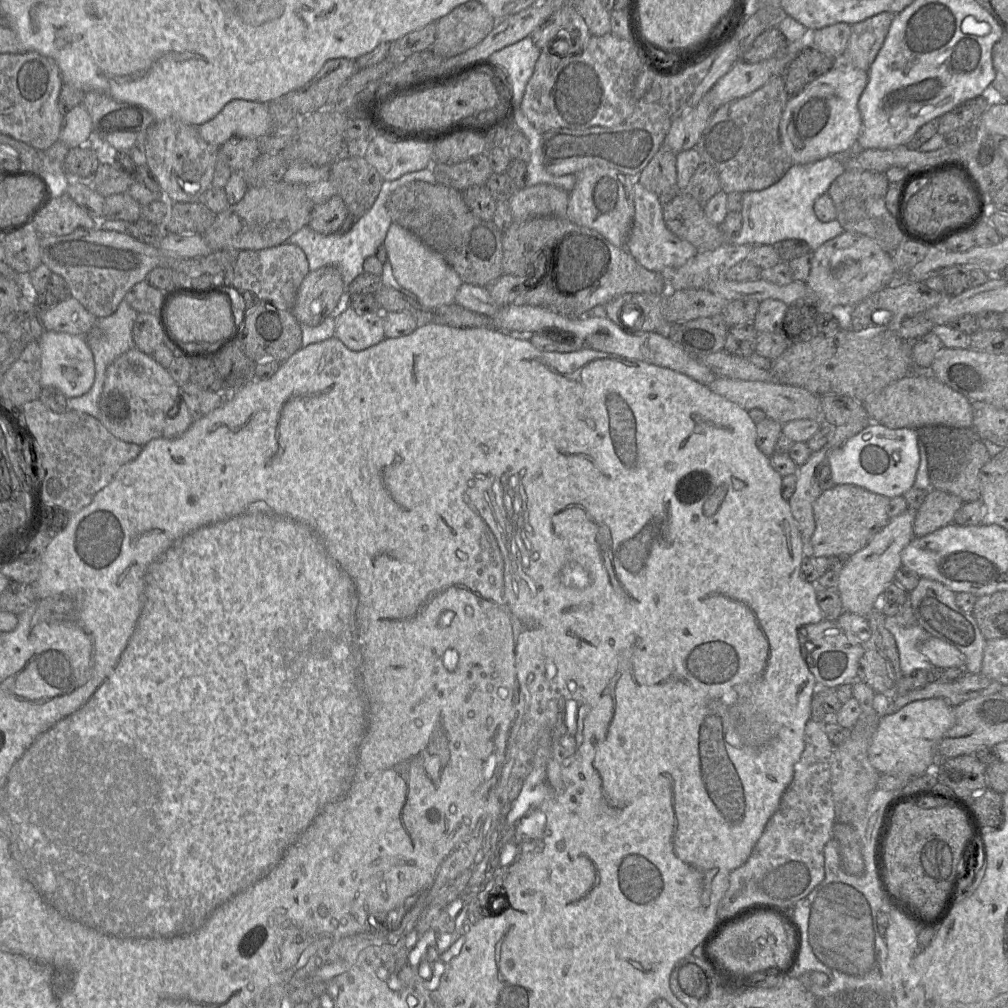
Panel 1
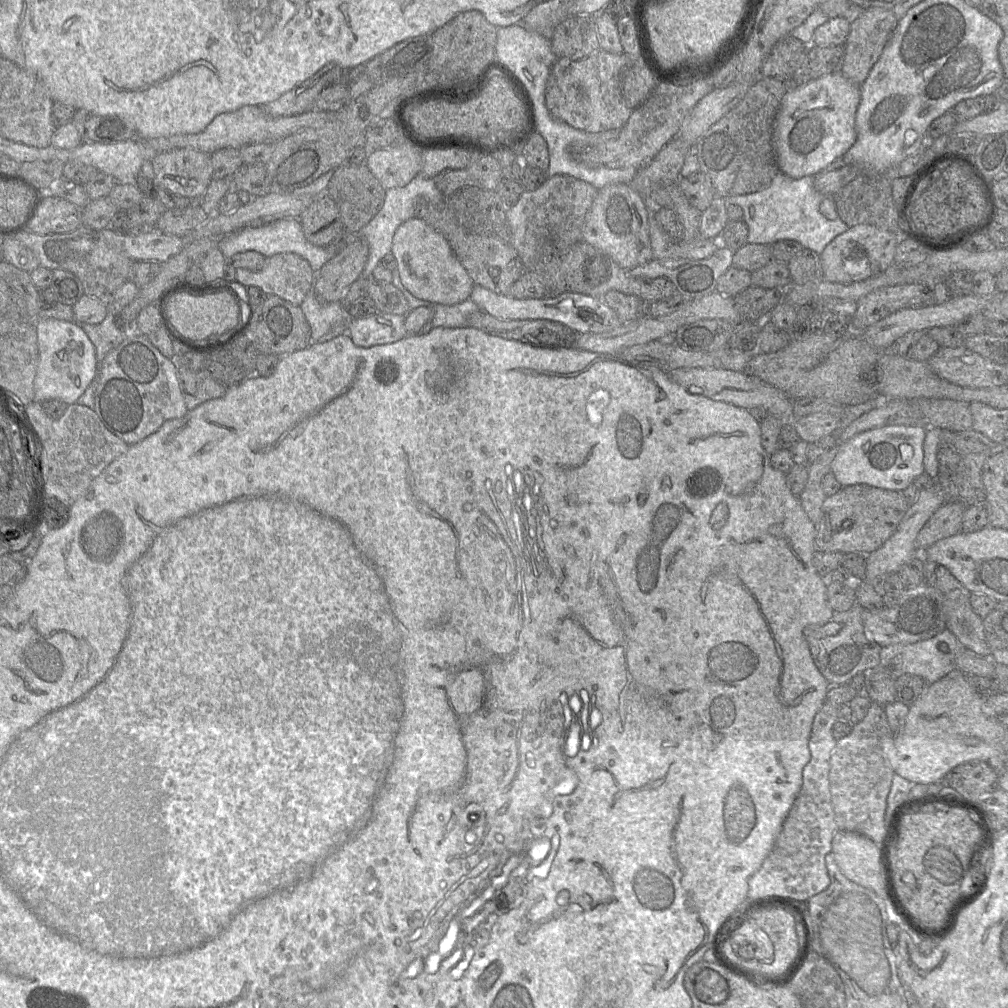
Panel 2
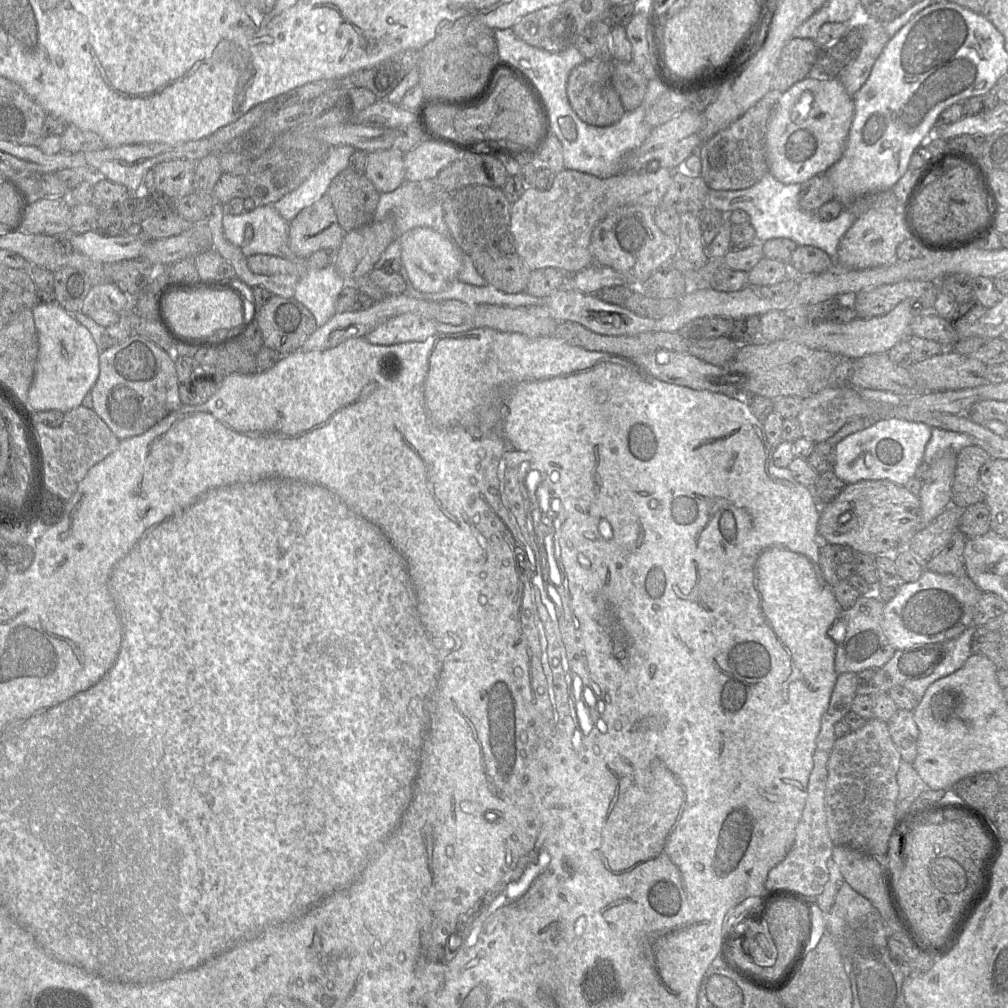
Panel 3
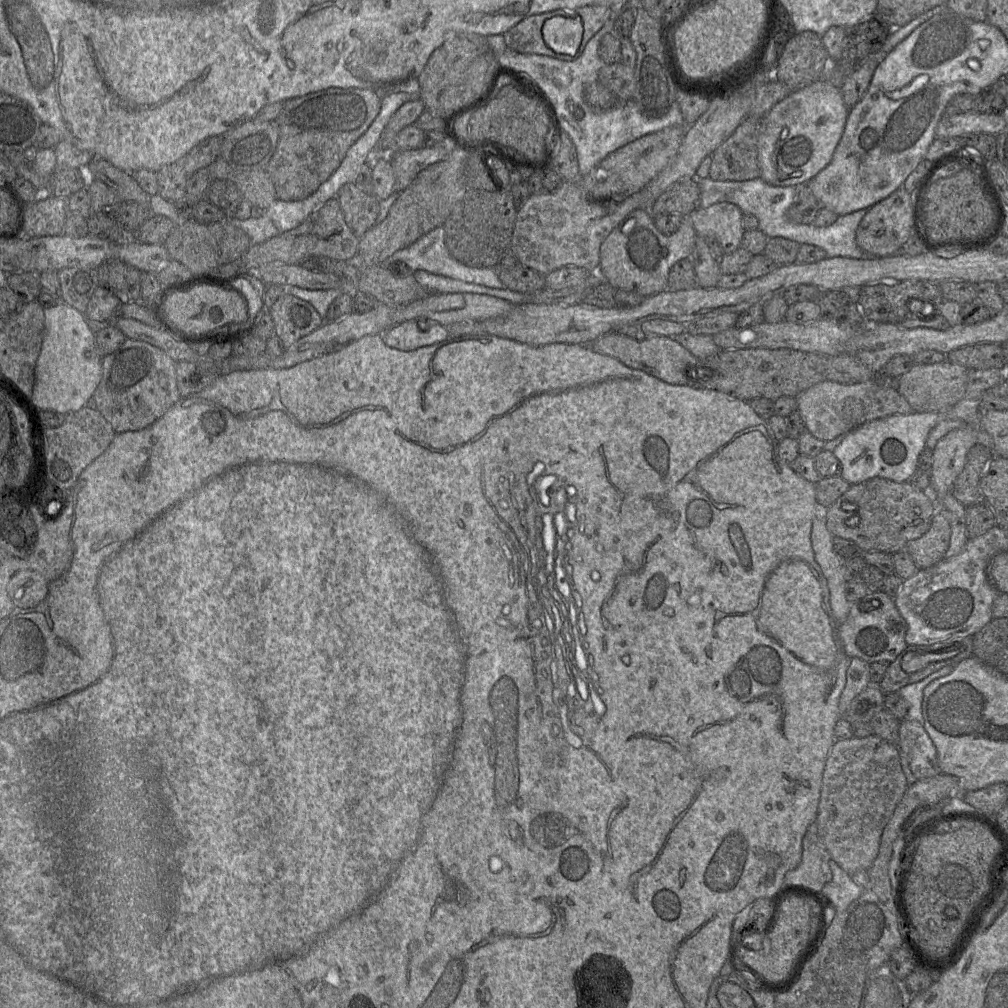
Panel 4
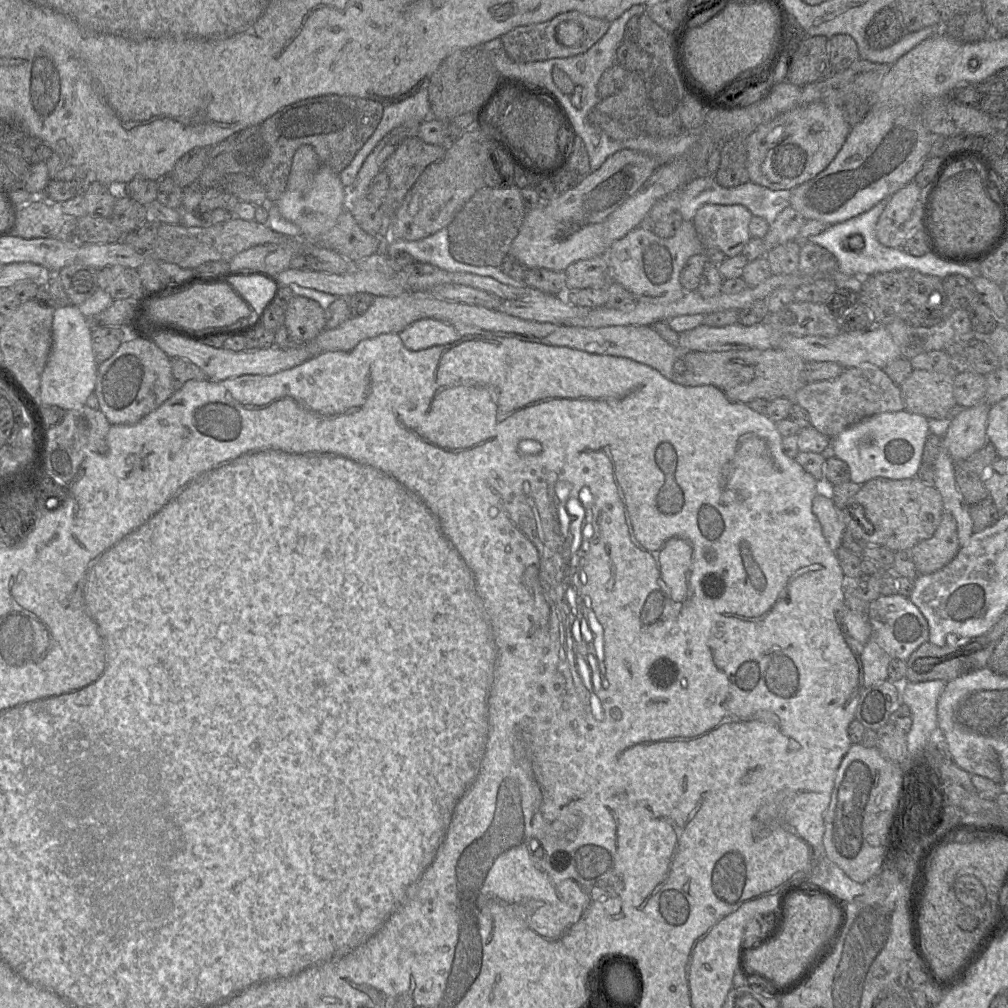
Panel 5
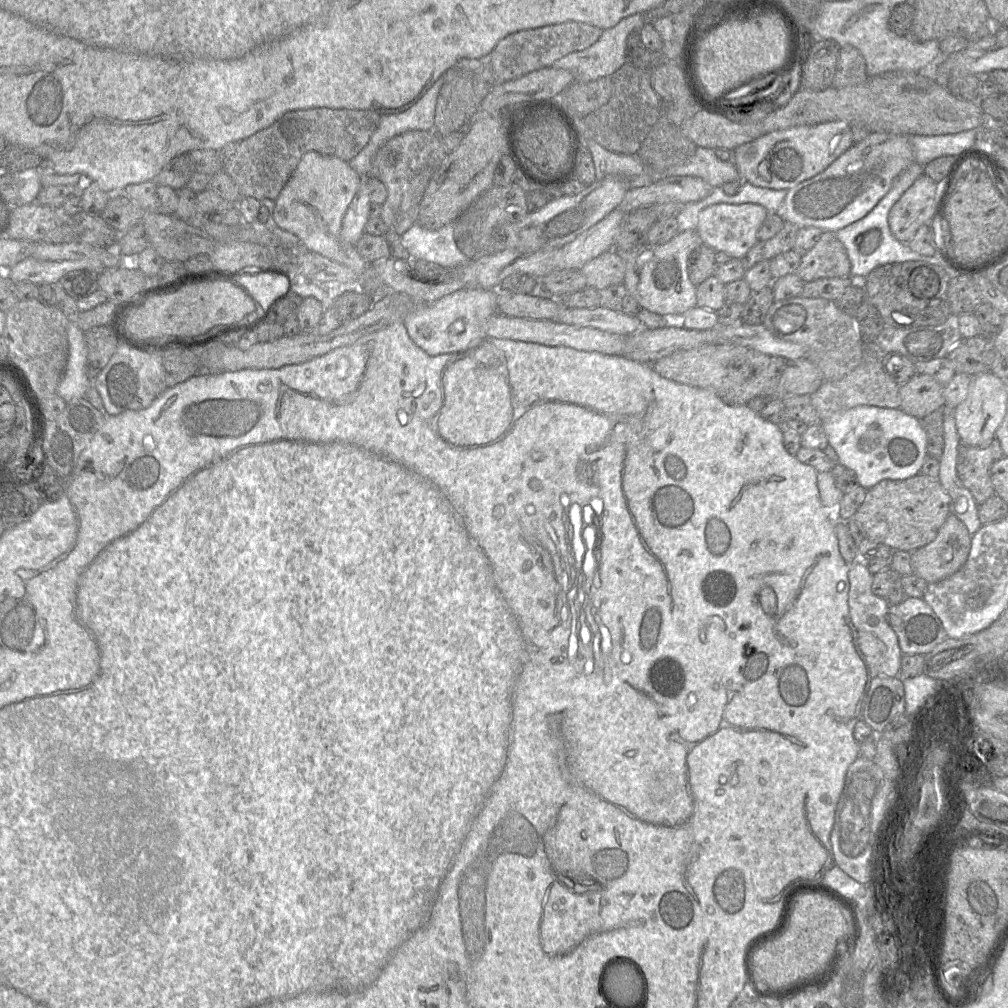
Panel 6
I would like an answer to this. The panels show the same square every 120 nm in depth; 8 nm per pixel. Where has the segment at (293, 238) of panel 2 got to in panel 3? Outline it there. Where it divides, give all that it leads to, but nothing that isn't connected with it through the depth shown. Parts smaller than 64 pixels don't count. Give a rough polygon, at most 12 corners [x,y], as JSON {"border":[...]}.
{"border":[[273,205],[224,213],[225,238],[246,256],[305,265],[288,245],[289,224]]}

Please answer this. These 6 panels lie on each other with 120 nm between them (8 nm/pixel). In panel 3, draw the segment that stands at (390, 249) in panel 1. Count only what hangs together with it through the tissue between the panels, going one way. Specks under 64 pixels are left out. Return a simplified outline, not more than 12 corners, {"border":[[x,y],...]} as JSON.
{"border":[[417,227],[400,237],[414,289],[457,279],[463,253],[448,236]]}

